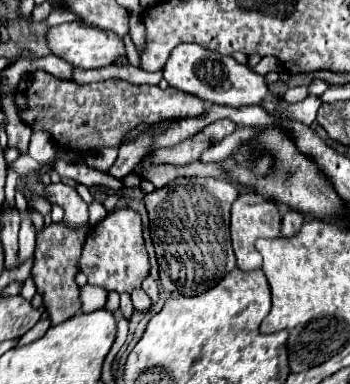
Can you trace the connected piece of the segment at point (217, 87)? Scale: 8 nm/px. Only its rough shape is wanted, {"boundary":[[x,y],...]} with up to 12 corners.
{"boundary":[[201,45],[173,49],[169,87],[217,105],[257,105],[267,83]]}

